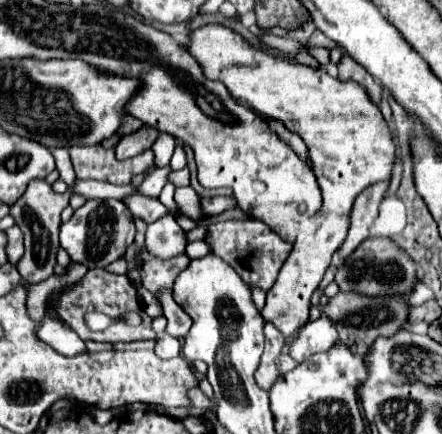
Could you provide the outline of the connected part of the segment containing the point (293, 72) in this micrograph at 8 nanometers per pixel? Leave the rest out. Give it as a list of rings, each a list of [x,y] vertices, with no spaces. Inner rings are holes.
[[[210,24],[204,28],[198,28],[190,34],[192,42],[188,46],[190,54],[200,62],[204,68],[206,78],[210,80],[220,80],[230,94],[236,100],[244,100],[248,106],[254,110],[268,114],[274,120],[280,120],[290,132],[298,134],[308,152],[310,152],[310,162],[314,168],[314,174],[318,178],[318,186],[322,190],[324,204],[318,214],[312,218],[306,218],[298,224],[298,236],[292,248],[292,254],[286,258],[284,266],[280,268],[278,280],[274,282],[272,290],[268,290],[266,304],[260,312],[264,320],[272,322],[286,338],[294,336],[300,332],[300,328],[308,322],[310,318],[310,296],[318,288],[326,268],[332,262],[332,254],[340,248],[340,244],[346,238],[348,232],[348,218],[350,218],[350,208],[354,204],[354,198],[368,186],[376,182],[388,182],[392,178],[392,168],[396,162],[396,148],[394,148],[394,138],[392,132],[382,118],[378,106],[368,98],[368,92],[356,84],[356,82],[342,82],[338,78],[332,78],[326,70],[312,70],[308,66],[294,66],[282,60],[274,60],[268,52],[252,48],[240,34],[218,26]]]

